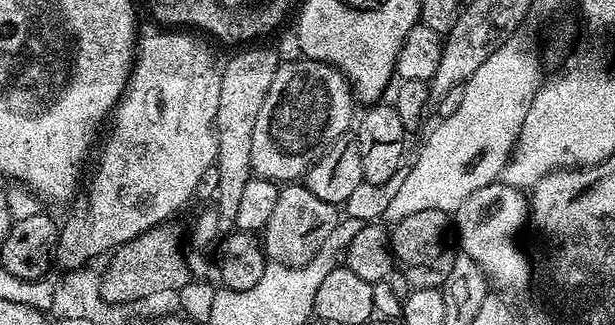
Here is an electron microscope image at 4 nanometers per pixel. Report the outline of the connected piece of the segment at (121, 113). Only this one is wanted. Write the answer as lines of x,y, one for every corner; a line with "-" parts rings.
189,31
171,32
175,33
149,33
146,37
144,34
136,46
129,82
112,111
105,142
103,137
99,145
101,158
97,161
97,170
90,181
88,178
84,190
85,202
59,225
55,261
58,266
62,265
62,270
78,269
91,260
104,258
123,243
143,235
143,231
176,218
173,216
196,198
203,171
216,162
219,61
217,65
212,51
199,38
192,37
197,35

